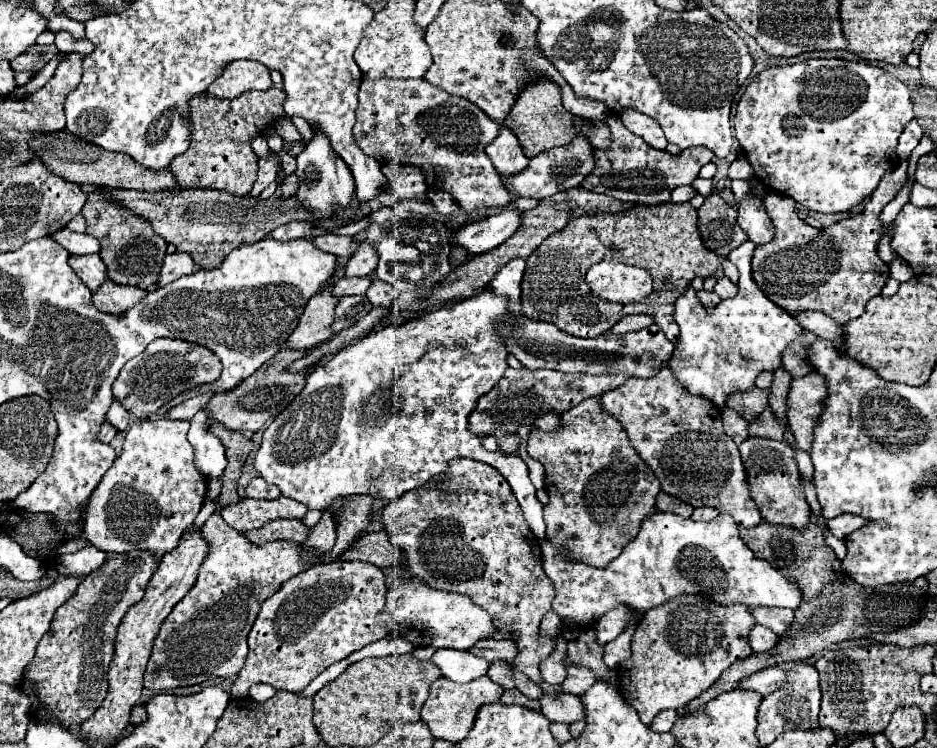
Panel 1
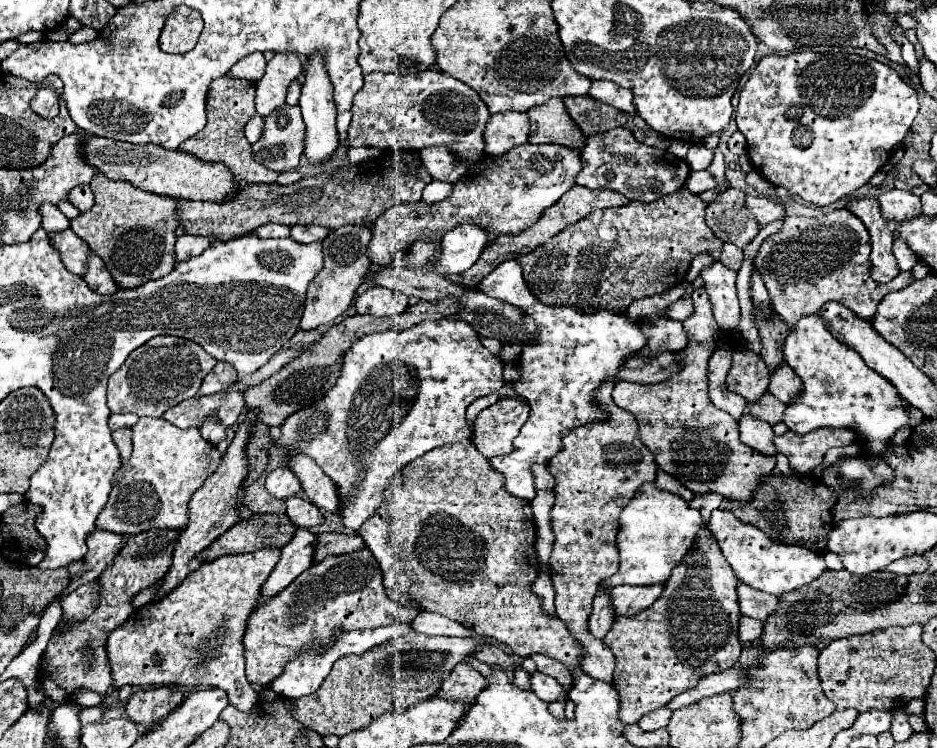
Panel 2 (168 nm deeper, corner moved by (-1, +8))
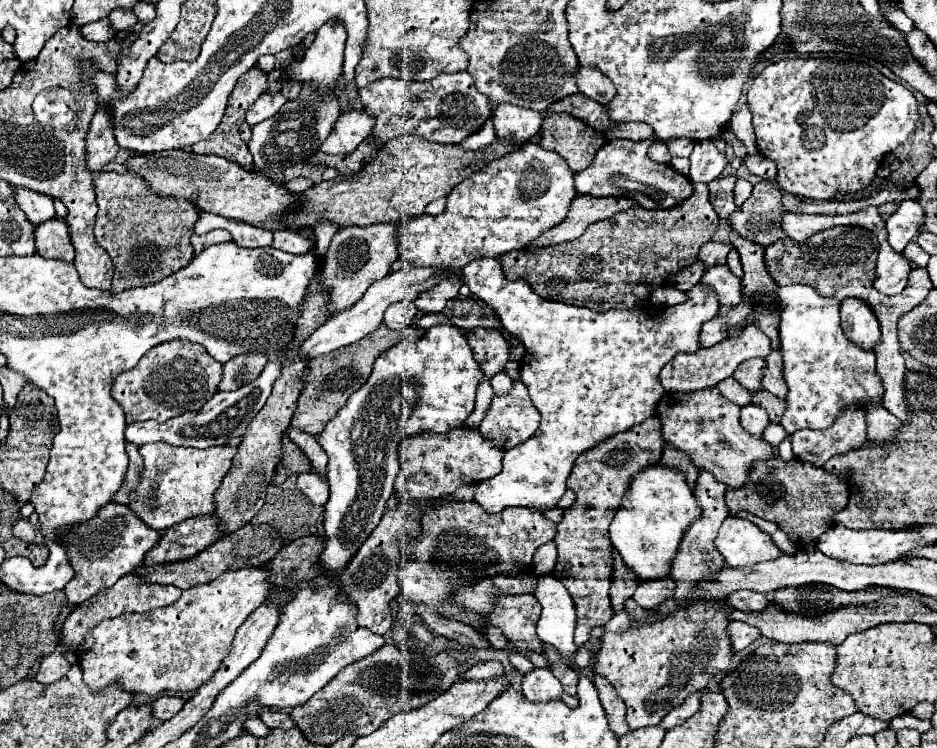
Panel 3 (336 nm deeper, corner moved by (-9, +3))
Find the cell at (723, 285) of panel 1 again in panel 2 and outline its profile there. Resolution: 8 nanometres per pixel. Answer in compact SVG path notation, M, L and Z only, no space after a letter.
M715 262L713 266L701 272L703 286L709 292L715 320L719 328L725 328L725 330L735 330L741 320L739 300L737 300L737 290L735 290L735 276L737 274L725 268L721 262Z

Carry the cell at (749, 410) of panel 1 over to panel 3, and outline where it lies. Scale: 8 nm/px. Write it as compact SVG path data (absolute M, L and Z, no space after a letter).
M747 359L747 361L743 361L743 363L735 369L733 377L735 377L745 389L749 389L749 391L753 393L753 391L759 391L759 389L761 389L763 373L765 373L765 361L763 361L763 359Z

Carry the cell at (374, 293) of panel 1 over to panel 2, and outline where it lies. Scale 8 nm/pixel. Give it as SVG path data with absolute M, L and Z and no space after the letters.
M373 286L355 300L355 310L359 314L373 316L399 316L407 308L407 296L403 292Z

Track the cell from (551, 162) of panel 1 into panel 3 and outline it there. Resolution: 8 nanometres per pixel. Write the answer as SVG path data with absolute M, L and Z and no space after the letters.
M529 143L497 161L491 161L485 169L473 173L469 179L457 185L449 193L445 211L441 215L423 213L419 217L405 219L399 229L399 251L411 267L461 269L481 257L499 257L513 249L525 249L533 239L555 227L565 217L575 195L573 171L565 165L565 159L537 143Z

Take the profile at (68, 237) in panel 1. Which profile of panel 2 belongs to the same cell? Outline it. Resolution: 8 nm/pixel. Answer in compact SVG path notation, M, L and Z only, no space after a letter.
M43 204L41 206L41 218L43 218L43 228L49 234L57 234L57 232L65 232L69 228L69 220L67 216L53 204Z

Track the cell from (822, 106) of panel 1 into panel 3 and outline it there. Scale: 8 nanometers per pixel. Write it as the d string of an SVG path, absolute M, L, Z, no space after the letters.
M781 59L767 65L751 83L747 103L753 113L753 129L759 153L777 163L777 185L807 199L831 199L835 193L869 189L885 155L907 141L919 119L913 93L859 61L835 59Z

